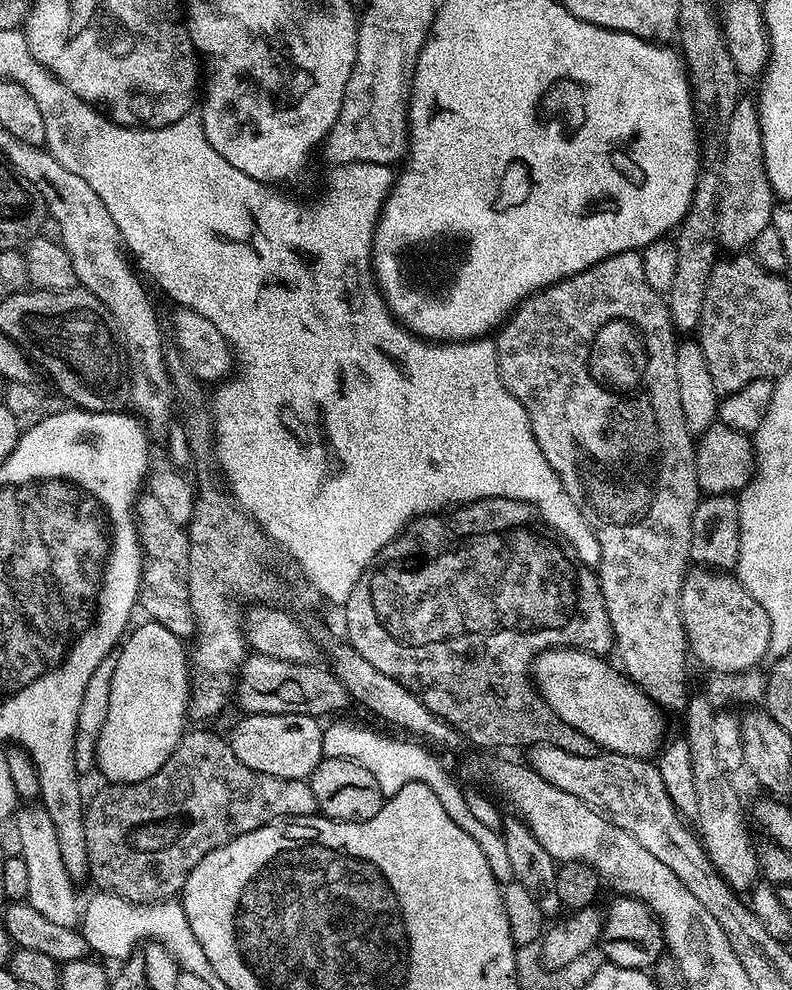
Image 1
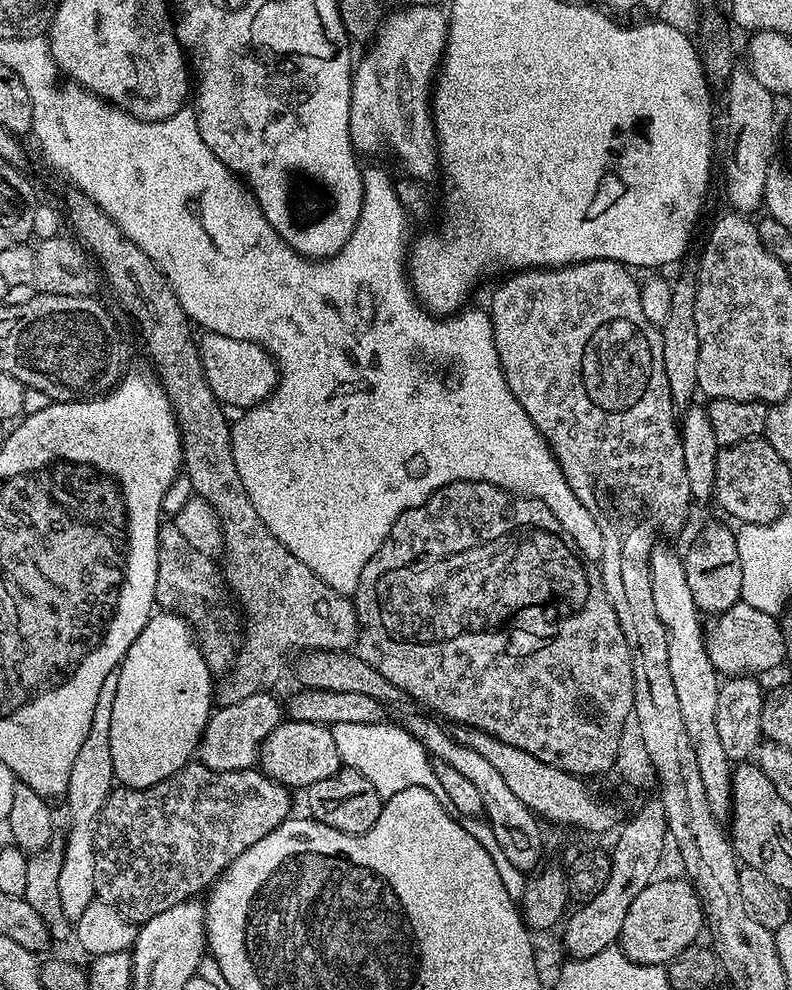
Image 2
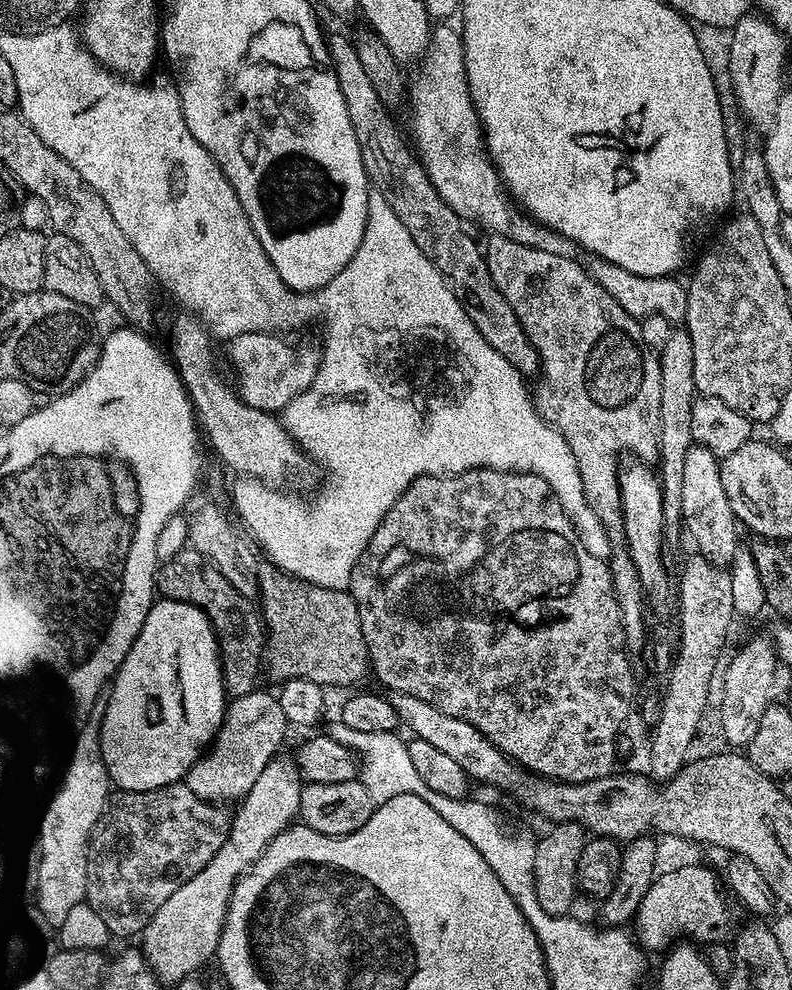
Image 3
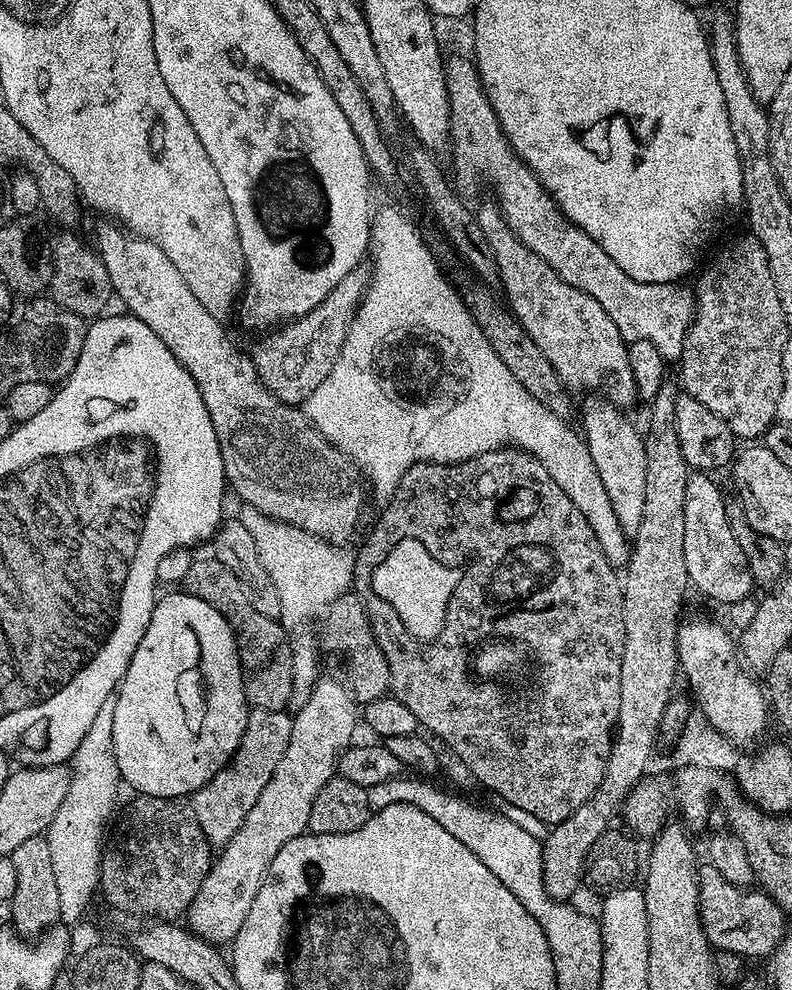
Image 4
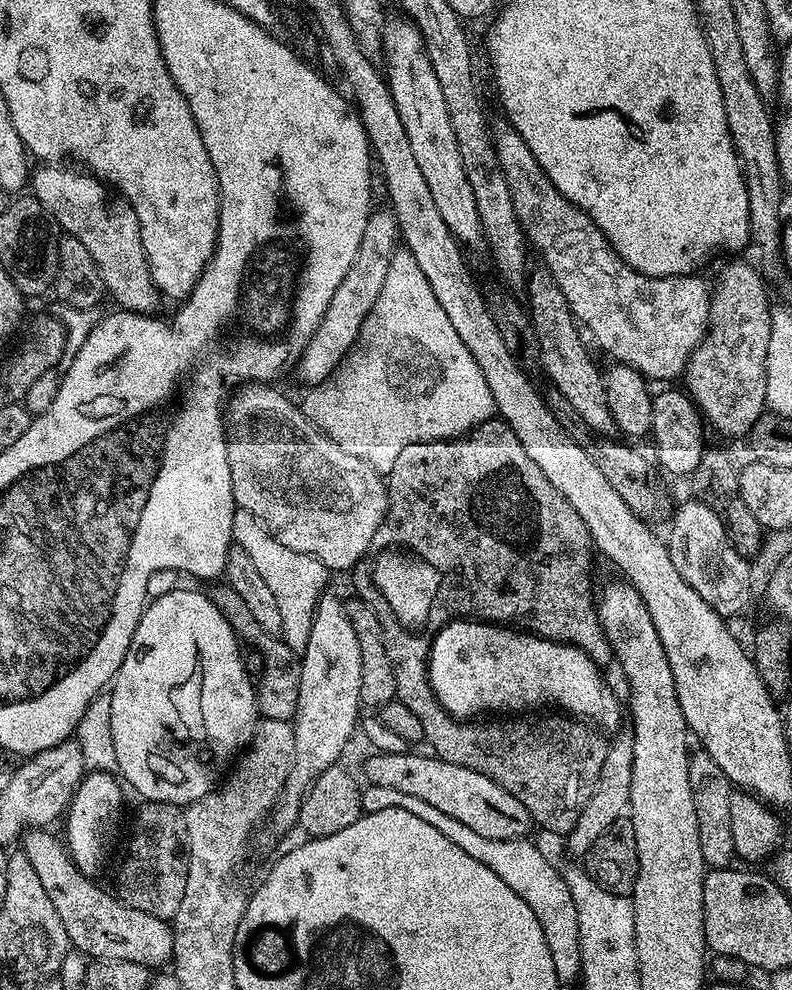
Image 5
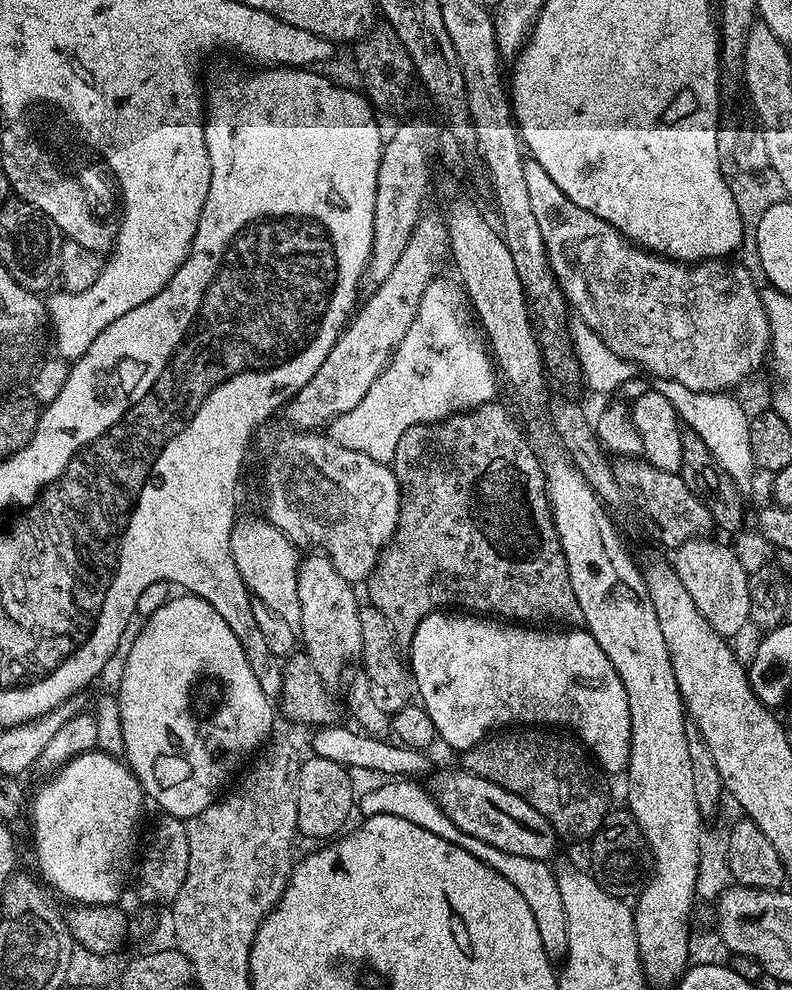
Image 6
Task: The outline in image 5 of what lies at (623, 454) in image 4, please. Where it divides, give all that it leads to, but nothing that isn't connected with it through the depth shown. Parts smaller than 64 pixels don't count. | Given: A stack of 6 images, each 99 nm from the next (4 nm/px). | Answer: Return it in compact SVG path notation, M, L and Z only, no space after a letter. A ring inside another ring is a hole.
M547 270L536 272L533 276L531 273L526 280L527 292L526 308L540 343L538 364L544 367L545 374L556 383L555 391L569 402L569 406L591 431L597 434L611 433L608 431L613 431L614 421L608 405L608 387L604 385L602 368L600 372L599 366L592 361L592 356L580 337L578 321L573 316L572 308L566 302L558 282Z

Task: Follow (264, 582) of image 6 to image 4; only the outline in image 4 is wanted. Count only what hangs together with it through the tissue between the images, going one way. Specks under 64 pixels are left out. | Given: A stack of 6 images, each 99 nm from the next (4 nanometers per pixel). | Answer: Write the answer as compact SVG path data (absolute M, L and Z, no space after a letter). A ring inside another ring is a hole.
M244 506L241 509L238 518L246 526L246 530L250 530L254 546L258 546L258 558L262 558L262 566L266 566L266 574L270 574L270 579L274 581L274 586L278 590L278 598L282 602L278 619L290 642L294 670L291 707L298 709L304 705L306 698L310 698L322 675L320 654L316 650L316 623L338 597L345 595L353 587L352 571L356 565L356 558L351 551L347 552L347 547L321 540L318 536L311 536L309 532L295 528L293 524L262 514L257 508Z

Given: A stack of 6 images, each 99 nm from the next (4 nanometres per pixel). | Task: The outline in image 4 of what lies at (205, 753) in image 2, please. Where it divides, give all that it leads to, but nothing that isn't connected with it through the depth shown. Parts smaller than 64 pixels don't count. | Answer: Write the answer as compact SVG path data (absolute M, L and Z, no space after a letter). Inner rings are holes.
M261 708L249 711L248 725L238 750L232 755L232 761L190 797L192 812L209 844L223 846L230 842L230 838L234 838L234 834L238 834L238 826L242 826L254 802L258 802L258 794L266 790L266 782L270 782L274 770L278 770L278 762L282 754L286 754L286 746L290 746L291 729L292 716L287 711Z

